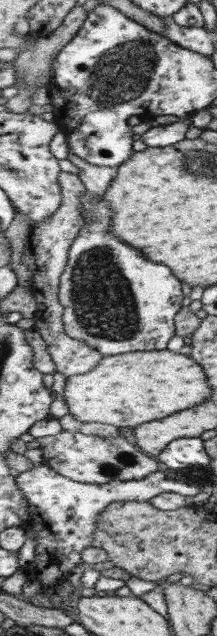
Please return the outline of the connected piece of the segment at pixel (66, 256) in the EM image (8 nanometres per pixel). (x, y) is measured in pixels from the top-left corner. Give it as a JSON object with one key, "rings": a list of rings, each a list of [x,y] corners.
{"rings":[[[61,172],[60,184],[64,194],[61,208],[45,224],[41,224],[39,228],[29,227],[29,234],[24,243],[21,260],[31,271],[31,288],[35,293],[37,303],[39,303],[39,311],[33,317],[35,321],[33,329],[49,345],[49,353],[51,353],[53,361],[56,363],[55,371],[66,377],[73,377],[92,372],[97,365],[101,364],[105,355],[87,345],[87,343],[79,342],[77,339],[70,337],[64,327],[64,305],[60,302],[60,283],[70,261],[71,246],[84,228],[83,198],[86,185],[80,178],[80,174],[67,172]]]}

